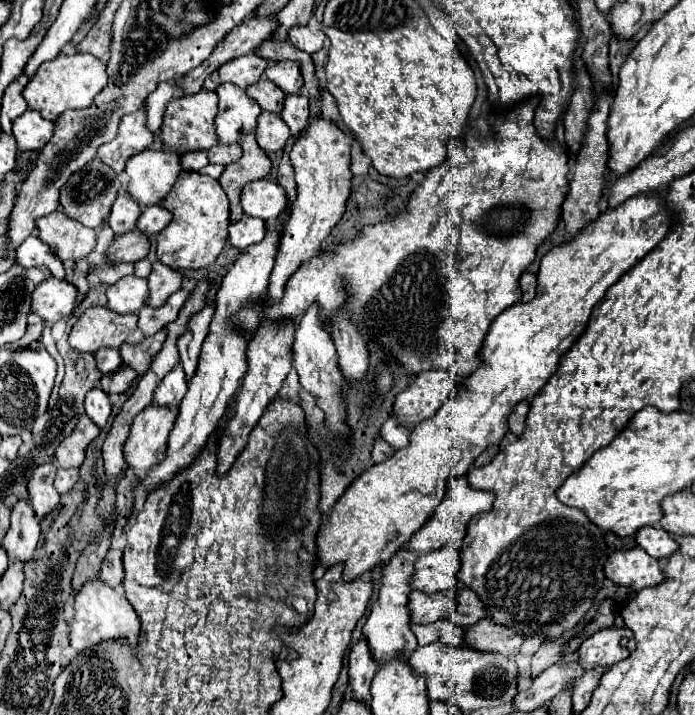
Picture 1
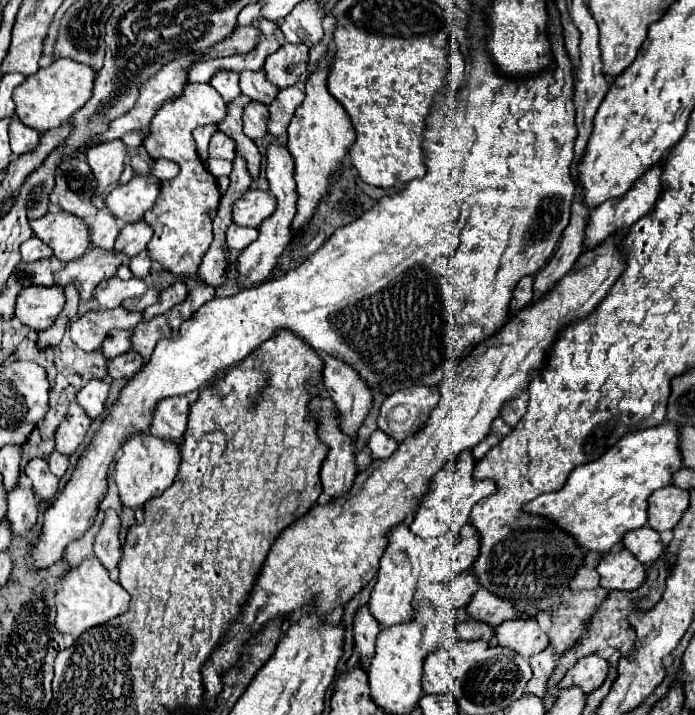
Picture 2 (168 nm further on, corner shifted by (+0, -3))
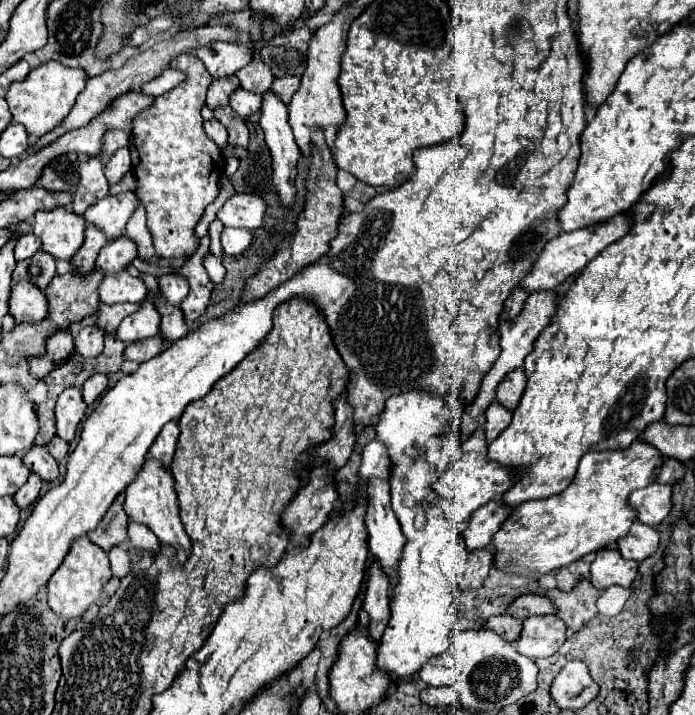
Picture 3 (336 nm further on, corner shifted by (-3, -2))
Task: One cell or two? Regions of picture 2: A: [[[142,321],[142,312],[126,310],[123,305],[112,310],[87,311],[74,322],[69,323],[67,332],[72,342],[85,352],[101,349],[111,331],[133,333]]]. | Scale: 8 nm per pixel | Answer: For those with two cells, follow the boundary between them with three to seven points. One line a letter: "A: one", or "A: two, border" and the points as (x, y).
A: one

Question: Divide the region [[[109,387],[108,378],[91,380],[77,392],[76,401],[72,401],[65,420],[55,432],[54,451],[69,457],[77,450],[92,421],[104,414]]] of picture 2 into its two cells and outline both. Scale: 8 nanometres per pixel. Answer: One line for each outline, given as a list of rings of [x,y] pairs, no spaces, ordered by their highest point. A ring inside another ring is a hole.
[[[108,378],[103,380],[91,380],[84,388],[77,392],[76,402],[89,418],[94,421],[105,412],[105,404],[108,399],[110,381]]]
[[[72,401],[65,420],[55,432],[54,451],[64,456],[71,456],[85,439],[91,424],[92,418],[89,418],[83,408],[79,407],[79,403]]]

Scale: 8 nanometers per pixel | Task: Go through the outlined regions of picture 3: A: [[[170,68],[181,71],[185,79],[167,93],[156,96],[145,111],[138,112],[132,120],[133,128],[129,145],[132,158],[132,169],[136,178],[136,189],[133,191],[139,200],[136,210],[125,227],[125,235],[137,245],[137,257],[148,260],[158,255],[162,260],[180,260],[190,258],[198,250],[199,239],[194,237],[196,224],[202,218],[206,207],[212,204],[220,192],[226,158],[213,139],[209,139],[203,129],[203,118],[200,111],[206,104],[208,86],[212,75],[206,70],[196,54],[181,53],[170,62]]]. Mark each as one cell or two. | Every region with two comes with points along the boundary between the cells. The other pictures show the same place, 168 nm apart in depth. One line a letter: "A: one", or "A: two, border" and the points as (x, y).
A: two, border (139, 202), (144, 208), (146, 226), (151, 235), (155, 254)

